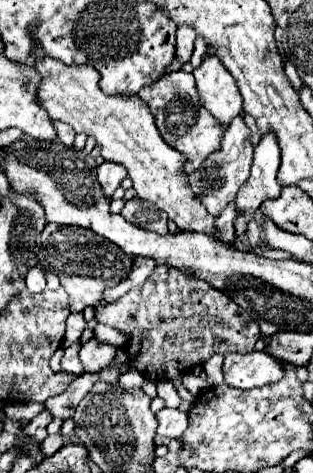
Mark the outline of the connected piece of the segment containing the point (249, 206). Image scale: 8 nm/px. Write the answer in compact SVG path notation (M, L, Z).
M265 132L255 146L253 154L253 166L247 182L237 192L235 200L235 232L245 230L249 224L249 218L253 218L255 210L261 206L267 198L277 198L281 194L281 184L277 182L277 170L279 170L279 144L275 134Z

